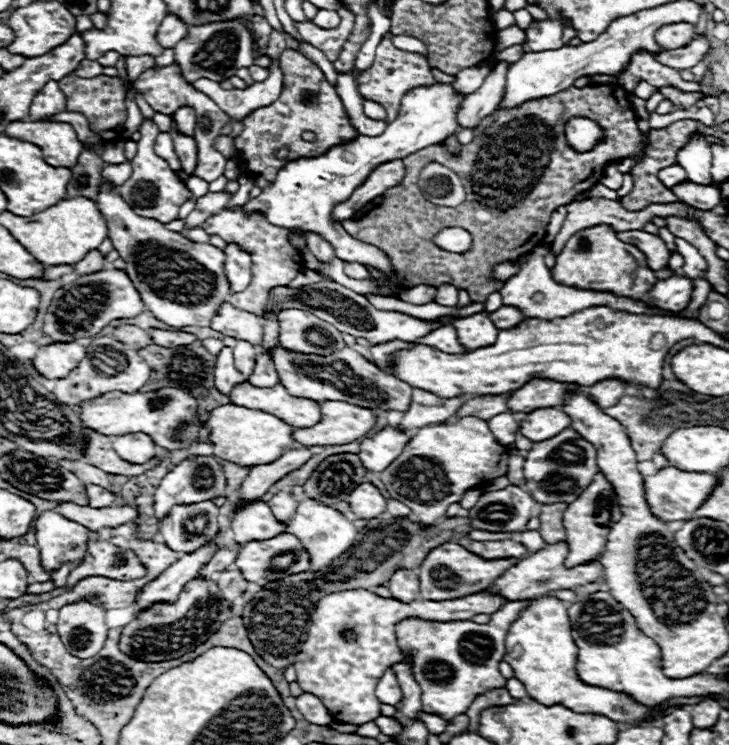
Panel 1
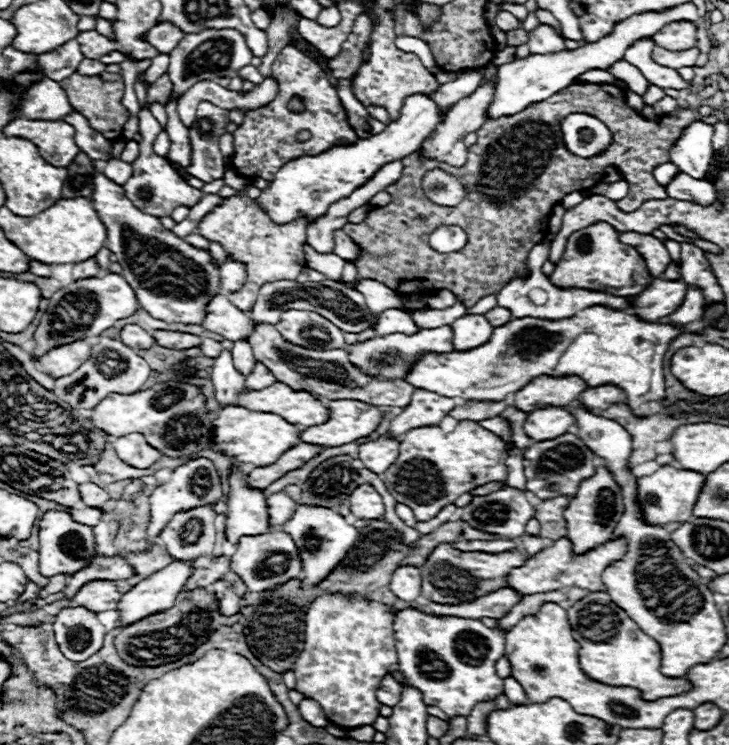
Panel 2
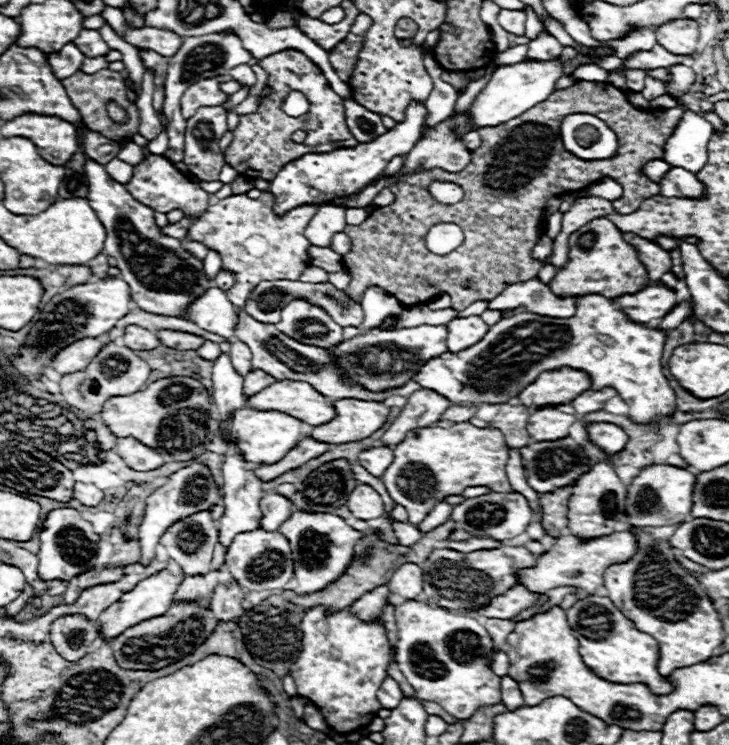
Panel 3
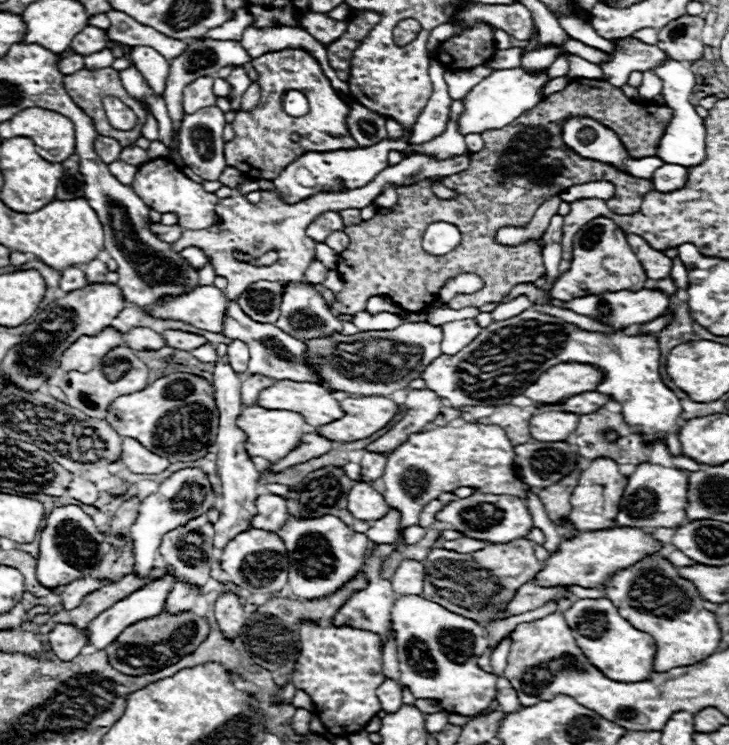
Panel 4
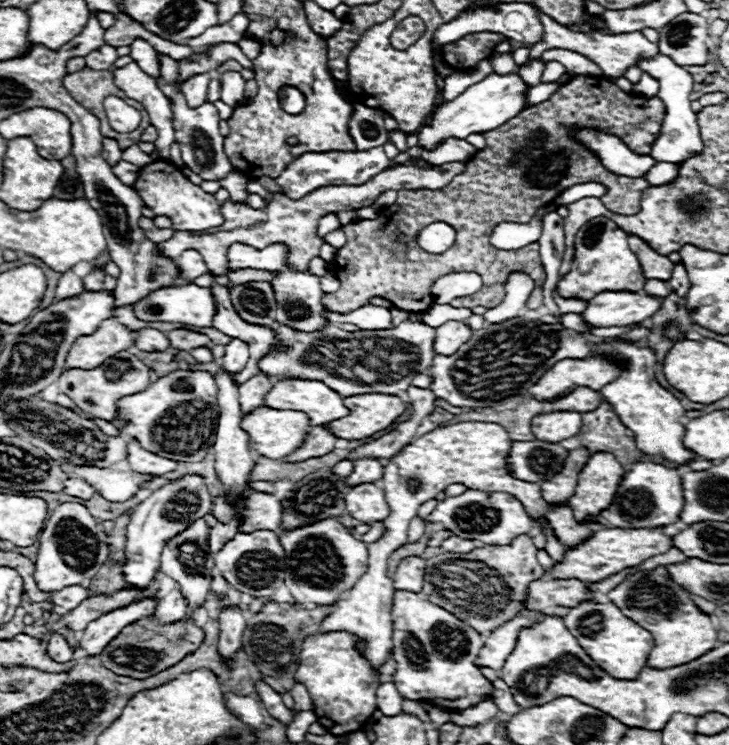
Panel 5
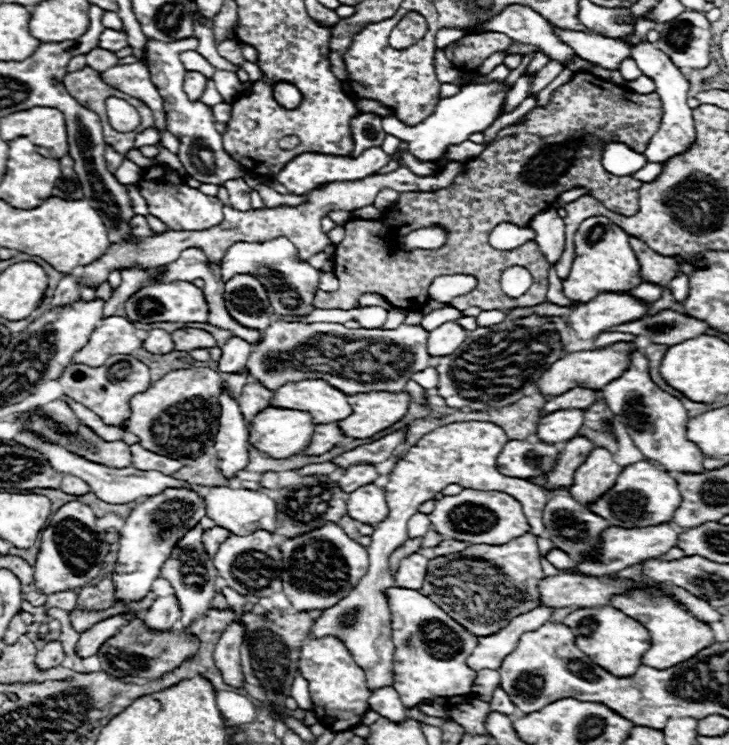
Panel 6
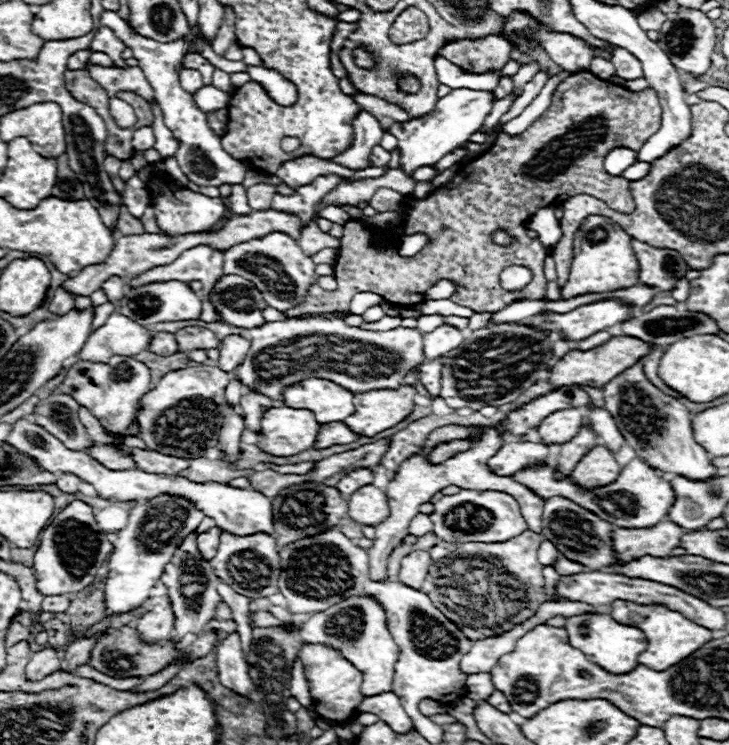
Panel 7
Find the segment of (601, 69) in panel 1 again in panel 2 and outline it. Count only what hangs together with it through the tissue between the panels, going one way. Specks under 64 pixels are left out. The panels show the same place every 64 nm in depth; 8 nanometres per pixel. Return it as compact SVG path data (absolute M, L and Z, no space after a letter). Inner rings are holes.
M650 12L630 16L626 20L620 20L608 36L596 42L588 42L576 50L562 50L554 54L530 54L526 58L514 60L510 64L504 64L498 68L498 86L496 86L496 96L494 102L488 108L488 118L498 118L498 116L510 116L520 110L524 110L528 104L546 100L548 96L568 88L574 84L574 78L584 74L586 70L608 70L616 62L624 58L624 52L638 40L652 38L654 30L650 30Z

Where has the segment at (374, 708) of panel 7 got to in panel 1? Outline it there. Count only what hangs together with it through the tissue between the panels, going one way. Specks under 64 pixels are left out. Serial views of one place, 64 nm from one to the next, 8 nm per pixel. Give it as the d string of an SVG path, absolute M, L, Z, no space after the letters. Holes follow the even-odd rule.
M388 668L376 688L376 696L382 704L398 704L402 700L402 690L398 686L398 680L396 680L396 674L392 672L392 668Z

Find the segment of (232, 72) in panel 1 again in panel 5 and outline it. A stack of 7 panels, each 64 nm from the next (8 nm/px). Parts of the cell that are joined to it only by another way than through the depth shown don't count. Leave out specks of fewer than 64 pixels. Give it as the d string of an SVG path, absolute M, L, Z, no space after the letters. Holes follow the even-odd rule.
M234 42L210 44L210 46L196 48L190 58L178 60L178 68L180 68L178 84L182 86L188 78L192 78L192 76L196 76L196 74L212 72L212 70L220 68L220 66L222 66L224 62L228 62L228 60L236 60L236 62L242 64L244 68L252 68L252 62L244 56L244 52L240 50L238 44L234 44Z

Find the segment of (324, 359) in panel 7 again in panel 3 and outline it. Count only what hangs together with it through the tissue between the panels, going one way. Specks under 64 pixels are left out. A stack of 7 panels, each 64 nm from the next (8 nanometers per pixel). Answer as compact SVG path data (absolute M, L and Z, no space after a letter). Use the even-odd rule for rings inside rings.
M416 326L416 328L400 328L400 330L376 330L376 332L346 340L346 342L330 348L330 350L334 350L338 354L340 366L354 380L362 382L370 390L384 390L384 388L394 388L394 386L406 384L428 358L448 352L446 336L448 336L446 326Z

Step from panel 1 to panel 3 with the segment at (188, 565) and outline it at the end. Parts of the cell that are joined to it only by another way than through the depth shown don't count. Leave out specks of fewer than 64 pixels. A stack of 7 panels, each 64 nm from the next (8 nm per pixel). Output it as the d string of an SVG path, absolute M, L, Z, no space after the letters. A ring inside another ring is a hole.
M160 570L158 574L142 580L134 590L126 592L116 604L112 604L112 608L102 612L102 616L100 616L102 622L104 622L104 624L100 624L102 626L102 638L116 638L120 632L124 632L132 624L138 624L142 620L148 620L148 618L164 614L170 608L170 604L174 600L174 594L176 594L178 586L182 584L182 580L184 580L182 570L176 576L170 574L168 570Z

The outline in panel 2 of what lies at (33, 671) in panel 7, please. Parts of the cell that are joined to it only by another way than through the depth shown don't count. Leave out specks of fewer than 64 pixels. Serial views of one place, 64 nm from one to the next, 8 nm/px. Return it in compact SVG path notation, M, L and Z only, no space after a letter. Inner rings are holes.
M86 606L64 608L54 622L54 636L60 642L60 650L70 660L86 660L94 656L106 636L106 628L100 624L98 614Z

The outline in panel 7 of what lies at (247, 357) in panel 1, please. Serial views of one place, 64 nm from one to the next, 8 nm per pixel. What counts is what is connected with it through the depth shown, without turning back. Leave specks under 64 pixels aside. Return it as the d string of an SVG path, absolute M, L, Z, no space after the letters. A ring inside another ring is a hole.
M232 334L232 336L226 336L222 340L218 350L220 350L218 368L224 370L224 372L232 372L234 368L238 368L244 362L244 358L246 358L246 354L250 350L250 340Z

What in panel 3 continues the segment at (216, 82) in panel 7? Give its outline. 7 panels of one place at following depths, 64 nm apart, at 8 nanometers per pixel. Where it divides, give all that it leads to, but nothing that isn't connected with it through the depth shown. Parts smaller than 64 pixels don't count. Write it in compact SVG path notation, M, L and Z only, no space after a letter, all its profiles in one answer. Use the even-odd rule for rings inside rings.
M248 64L236 66L230 74L232 74L232 78L238 80L242 86L252 86L252 84L256 84L256 74L252 72L252 68L250 68Z

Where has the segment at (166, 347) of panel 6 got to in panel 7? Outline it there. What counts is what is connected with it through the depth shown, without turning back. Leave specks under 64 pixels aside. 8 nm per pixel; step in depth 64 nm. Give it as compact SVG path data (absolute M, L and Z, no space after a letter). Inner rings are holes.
M158 332L158 334L152 336L148 350L150 350L150 352L156 352L156 354L160 354L160 356L170 356L172 352L178 352L178 344L176 344L174 334Z

